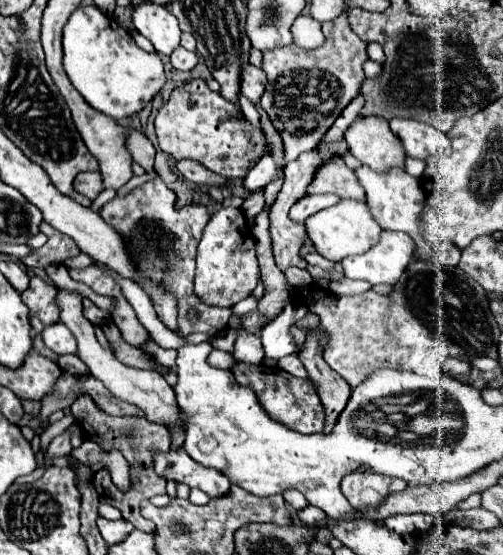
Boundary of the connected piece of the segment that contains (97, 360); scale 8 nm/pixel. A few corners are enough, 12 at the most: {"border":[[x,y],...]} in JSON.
{"border":[[57,289],[77,355],[115,397],[171,431],[185,427],[173,387],[157,371],[123,365],[97,343],[81,293]]}

